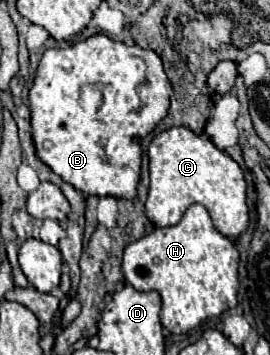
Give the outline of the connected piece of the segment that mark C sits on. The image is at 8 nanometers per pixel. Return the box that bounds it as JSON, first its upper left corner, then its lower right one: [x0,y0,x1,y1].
[145,127,249,237]

